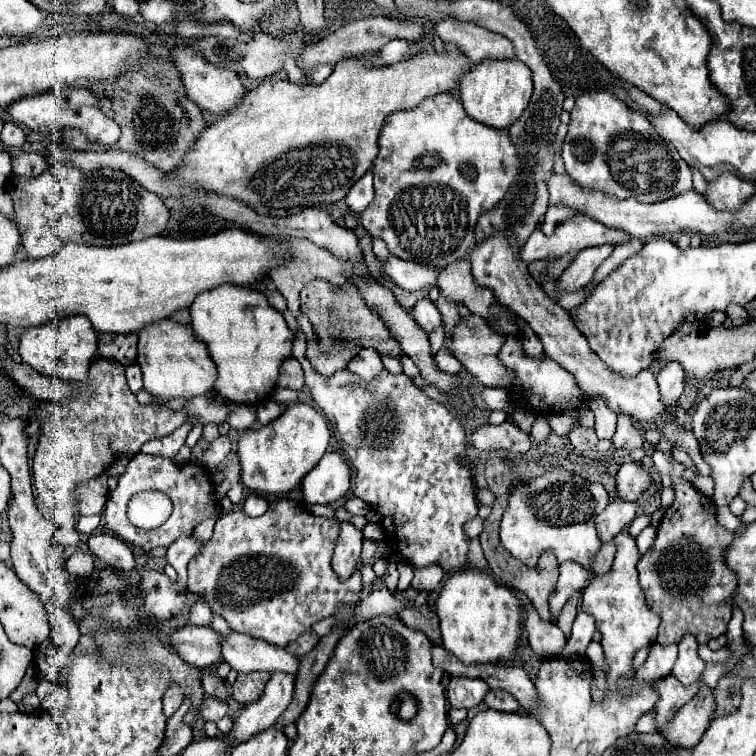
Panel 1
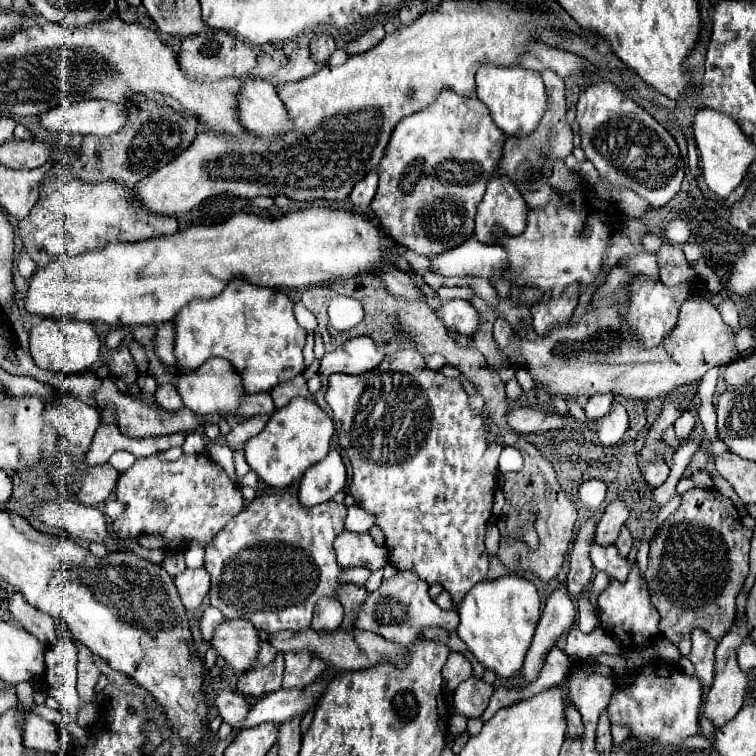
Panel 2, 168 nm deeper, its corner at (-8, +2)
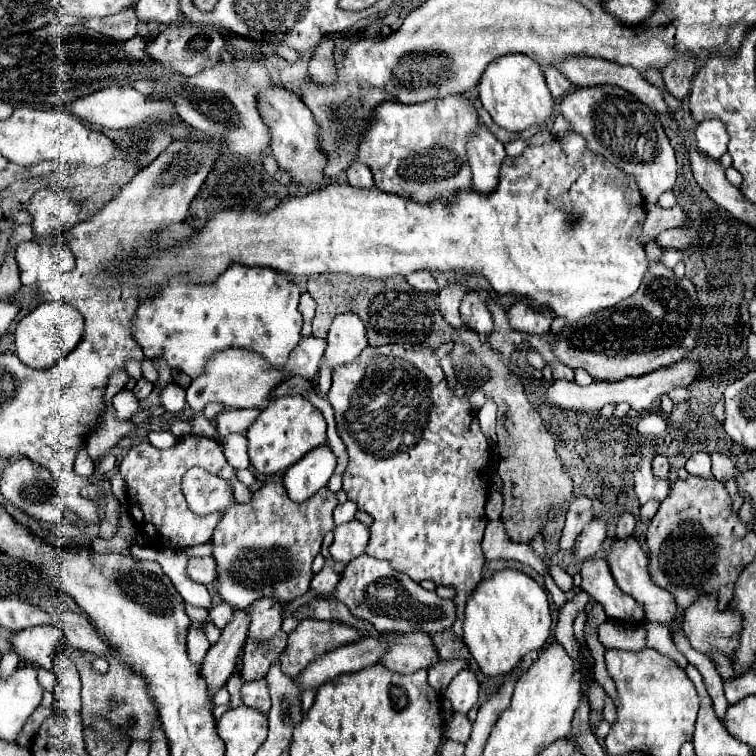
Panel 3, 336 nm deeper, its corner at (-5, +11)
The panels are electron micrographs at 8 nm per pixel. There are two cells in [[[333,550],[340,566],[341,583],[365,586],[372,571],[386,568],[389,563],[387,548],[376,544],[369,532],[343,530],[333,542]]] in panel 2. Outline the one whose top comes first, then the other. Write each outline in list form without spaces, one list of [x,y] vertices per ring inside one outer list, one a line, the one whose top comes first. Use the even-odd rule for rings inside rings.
[[[343,530],[333,542],[336,560],[340,567],[360,567],[375,571],[389,563],[387,548],[380,547],[369,532]]]
[[[340,567],[338,580],[340,580],[341,583],[357,583],[365,586],[366,580],[371,573],[371,570],[365,570],[364,568],[360,567]]]

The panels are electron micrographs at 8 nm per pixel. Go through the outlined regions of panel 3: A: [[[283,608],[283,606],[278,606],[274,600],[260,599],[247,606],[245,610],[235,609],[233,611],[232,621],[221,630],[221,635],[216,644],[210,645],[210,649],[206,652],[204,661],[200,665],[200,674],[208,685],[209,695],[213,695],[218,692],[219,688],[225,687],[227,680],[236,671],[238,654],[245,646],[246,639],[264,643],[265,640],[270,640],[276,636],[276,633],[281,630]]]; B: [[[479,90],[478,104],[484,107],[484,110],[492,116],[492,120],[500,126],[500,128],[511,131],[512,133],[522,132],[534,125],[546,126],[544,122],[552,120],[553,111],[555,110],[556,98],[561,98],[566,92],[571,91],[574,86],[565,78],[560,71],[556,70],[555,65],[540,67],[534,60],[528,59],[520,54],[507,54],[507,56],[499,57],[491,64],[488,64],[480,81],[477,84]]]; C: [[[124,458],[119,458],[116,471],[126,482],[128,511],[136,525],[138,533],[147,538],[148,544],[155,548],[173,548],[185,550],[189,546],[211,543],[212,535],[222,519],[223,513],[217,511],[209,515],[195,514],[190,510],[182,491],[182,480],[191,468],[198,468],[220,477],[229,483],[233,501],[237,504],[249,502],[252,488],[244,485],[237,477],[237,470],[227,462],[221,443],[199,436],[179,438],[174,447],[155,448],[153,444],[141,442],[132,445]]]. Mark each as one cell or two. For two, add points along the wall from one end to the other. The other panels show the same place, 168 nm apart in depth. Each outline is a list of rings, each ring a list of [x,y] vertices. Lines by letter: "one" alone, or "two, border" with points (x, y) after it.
A: two, border (245, 610), (244, 613), (248, 619), (247, 638)
B: two, border (543, 67), (542, 73), (547, 88), (555, 98)
C: one

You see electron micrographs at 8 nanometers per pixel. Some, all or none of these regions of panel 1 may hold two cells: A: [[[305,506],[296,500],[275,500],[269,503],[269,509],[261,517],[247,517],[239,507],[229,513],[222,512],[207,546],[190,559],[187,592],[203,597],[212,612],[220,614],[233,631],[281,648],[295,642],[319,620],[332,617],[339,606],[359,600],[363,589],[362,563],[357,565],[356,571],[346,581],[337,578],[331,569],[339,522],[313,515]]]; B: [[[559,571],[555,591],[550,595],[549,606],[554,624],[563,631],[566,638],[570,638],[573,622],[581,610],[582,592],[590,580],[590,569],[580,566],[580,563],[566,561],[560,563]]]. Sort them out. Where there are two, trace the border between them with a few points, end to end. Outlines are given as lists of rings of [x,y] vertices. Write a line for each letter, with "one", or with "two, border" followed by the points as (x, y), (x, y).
A: one
B: two, border (581, 594), (579, 592), (573, 594), (564, 603), (555, 620)

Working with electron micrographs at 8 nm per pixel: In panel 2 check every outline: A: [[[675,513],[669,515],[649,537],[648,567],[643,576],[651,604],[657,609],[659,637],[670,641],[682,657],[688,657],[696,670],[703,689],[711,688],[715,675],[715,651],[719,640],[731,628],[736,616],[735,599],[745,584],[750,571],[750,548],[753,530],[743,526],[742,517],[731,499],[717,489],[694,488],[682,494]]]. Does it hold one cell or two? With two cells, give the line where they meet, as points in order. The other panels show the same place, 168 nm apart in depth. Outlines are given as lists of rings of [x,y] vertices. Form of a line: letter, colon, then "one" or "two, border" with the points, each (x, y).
A: two, border (717, 642), (700, 627), (696, 626), (690, 632), (688, 656)

